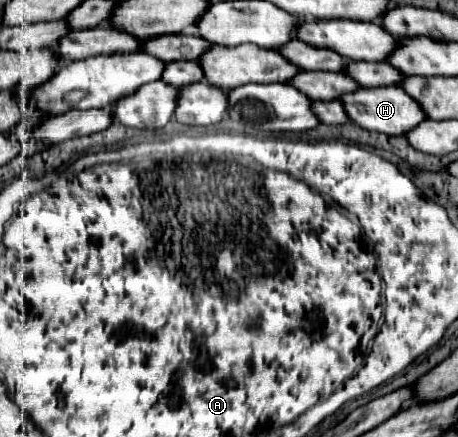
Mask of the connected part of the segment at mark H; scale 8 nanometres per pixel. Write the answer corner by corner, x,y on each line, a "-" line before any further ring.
361,88
359,92
343,96
345,110
349,118
359,124
365,130
385,132
389,136
405,136
413,128
417,128
423,120
427,120
427,114
419,106
415,98
411,98
403,88

